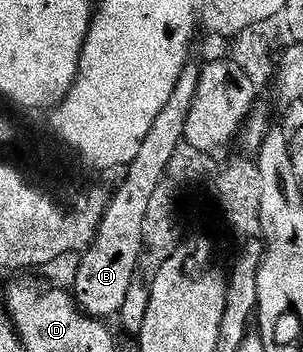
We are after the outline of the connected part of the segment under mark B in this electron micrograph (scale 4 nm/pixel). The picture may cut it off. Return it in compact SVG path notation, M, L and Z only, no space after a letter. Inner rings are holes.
M188 64L181 72L177 88L173 88L173 96L169 96L168 103L161 110L161 116L157 116L153 128L149 128L149 136L145 136L141 152L137 152L130 166L126 167L124 174L127 175L124 176L119 191L110 197L95 243L88 246L78 259L79 271L75 274L73 297L79 308L91 317L107 320L111 315L118 315L125 304L130 286L137 280L145 212L148 211L149 200L152 199L162 174L179 146L184 144L186 121L197 95L199 74L200 67L195 64Z

